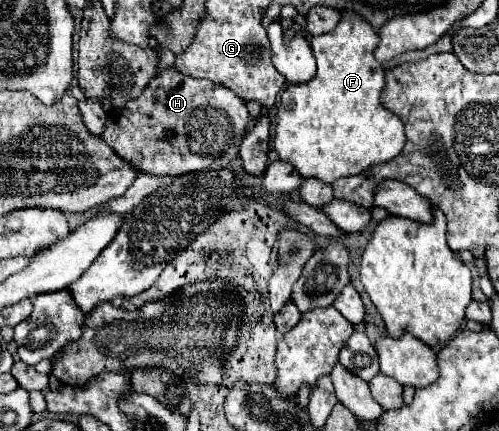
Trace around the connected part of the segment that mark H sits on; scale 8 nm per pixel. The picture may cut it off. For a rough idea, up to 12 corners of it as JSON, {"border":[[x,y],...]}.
{"border":[[169,68],[101,138],[141,172],[205,170],[251,116]]}

